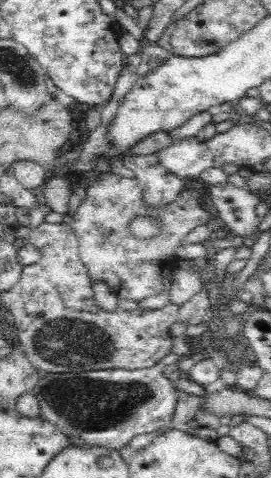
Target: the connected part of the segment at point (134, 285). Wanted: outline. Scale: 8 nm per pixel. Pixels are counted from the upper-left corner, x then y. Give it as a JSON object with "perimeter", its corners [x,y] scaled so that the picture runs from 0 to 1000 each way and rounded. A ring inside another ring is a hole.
{"perimeter":[[[332,360],[321,366],[328,377],[325,391],[314,393],[314,410],[295,423],[266,452],[240,456],[236,464],[277,483],[292,504],[292,536],[303,552],[317,556],[325,577],[343,590],[376,588],[395,596],[406,613],[417,613],[435,630],[443,626],[472,626],[487,630],[524,630],[524,626],[568,619],[598,609],[624,609],[635,600],[638,559],[649,559],[657,538],[649,521],[675,515],[675,502],[708,479],[734,471],[756,471],[786,452],[745,435],[749,406],[738,397],[708,393],[686,379],[672,391],[672,400],[657,404],[657,412],[613,429],[576,429],[576,433],[546,433],[528,418],[524,393],[502,372],[443,370],[410,360]],[[502,450],[572,452],[605,469],[601,485],[579,494],[517,500],[480,490],[476,464]]]}

